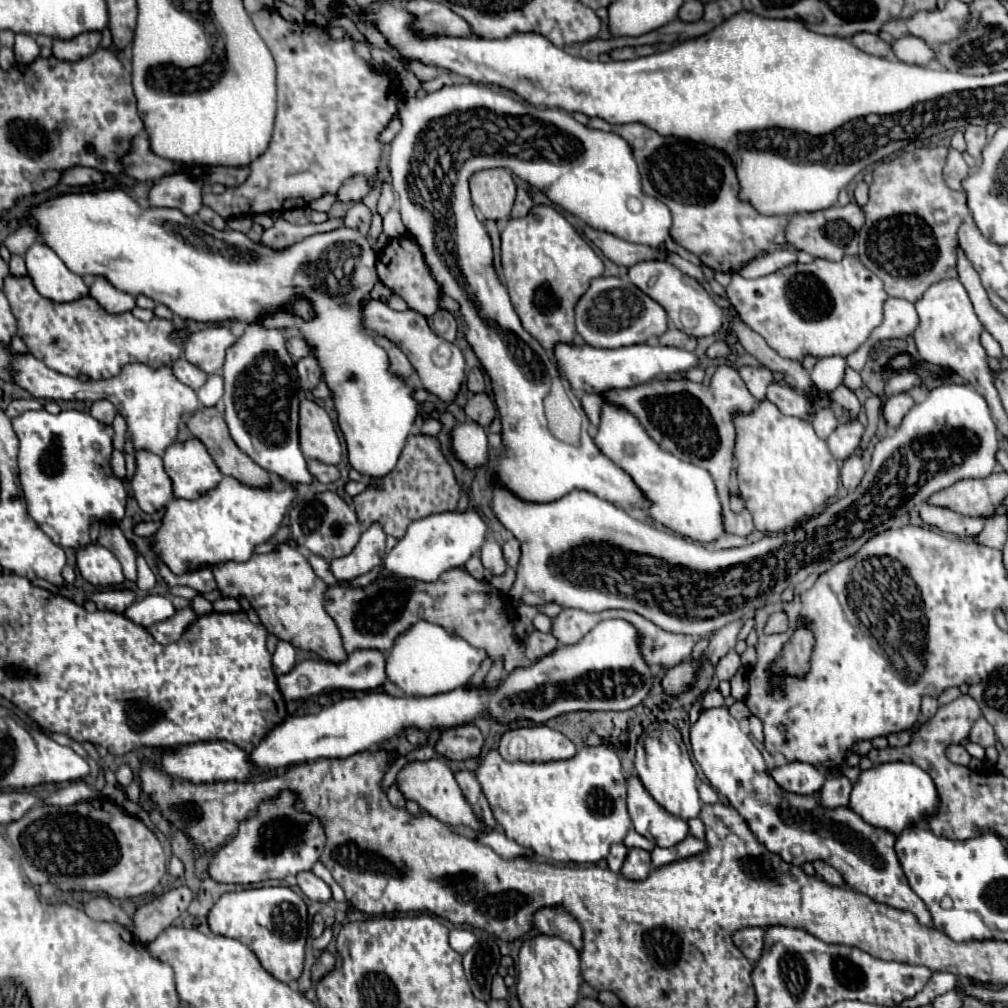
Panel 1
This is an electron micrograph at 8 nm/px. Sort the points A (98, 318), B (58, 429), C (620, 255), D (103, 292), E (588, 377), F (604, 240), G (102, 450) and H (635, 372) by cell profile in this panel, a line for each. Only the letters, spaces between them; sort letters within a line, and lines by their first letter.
A
B G
C F
D
E H

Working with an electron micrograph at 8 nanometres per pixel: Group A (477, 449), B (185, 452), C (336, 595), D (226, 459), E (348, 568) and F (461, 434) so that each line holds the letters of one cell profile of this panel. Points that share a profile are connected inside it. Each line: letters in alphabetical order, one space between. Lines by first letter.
A F
B
C
D
E

